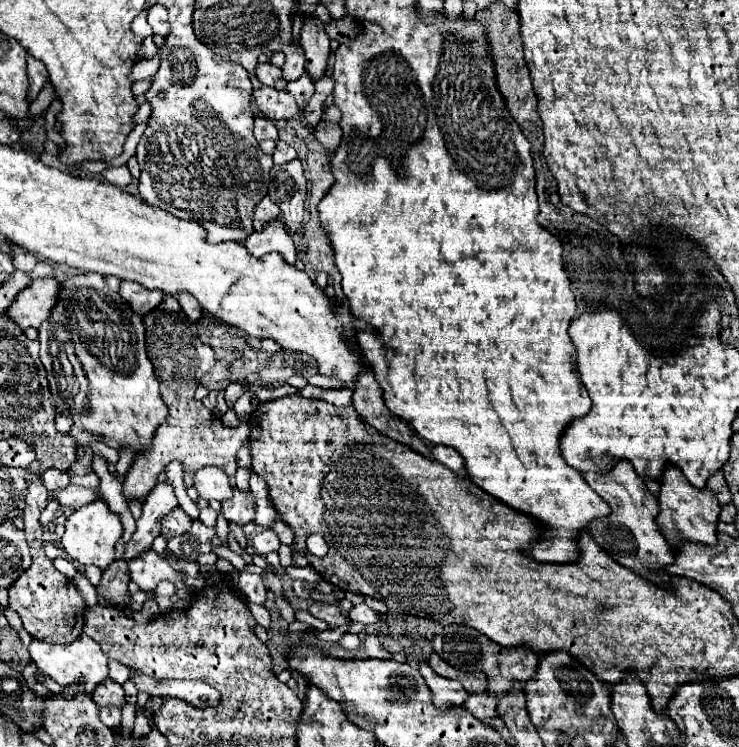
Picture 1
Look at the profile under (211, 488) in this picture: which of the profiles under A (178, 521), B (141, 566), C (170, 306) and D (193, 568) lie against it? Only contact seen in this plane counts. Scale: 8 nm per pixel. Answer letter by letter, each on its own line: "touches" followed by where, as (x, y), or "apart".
A: apart
B: apart
C: touches (213, 466)
D: apart

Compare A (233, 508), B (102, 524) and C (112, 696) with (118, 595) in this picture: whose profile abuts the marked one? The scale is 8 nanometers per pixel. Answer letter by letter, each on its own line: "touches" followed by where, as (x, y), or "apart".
A: apart
B: touches (109, 565)
C: apart

